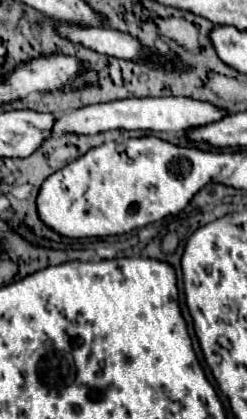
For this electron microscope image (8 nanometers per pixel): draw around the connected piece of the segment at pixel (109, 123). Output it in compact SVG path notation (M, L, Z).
M147 97L147 99L129 99L129 101L109 101L101 105L89 105L77 109L73 113L61 115L55 125L53 133L81 133L93 135L103 133L109 129L143 129L143 131L191 131L197 127L205 127L209 123L221 121L227 117L227 109L217 109L207 101L193 101L189 97Z

